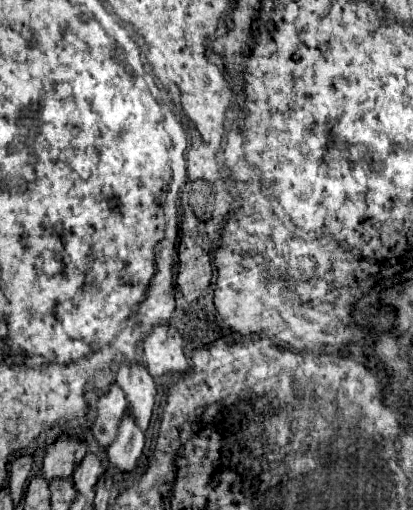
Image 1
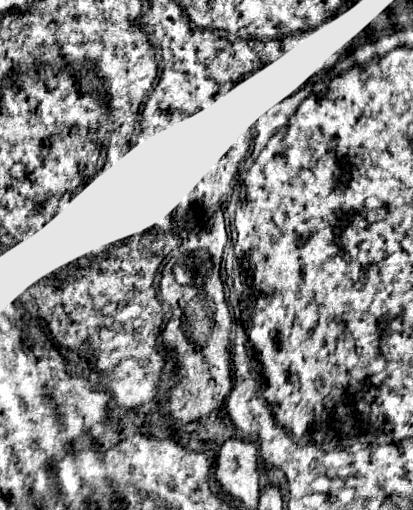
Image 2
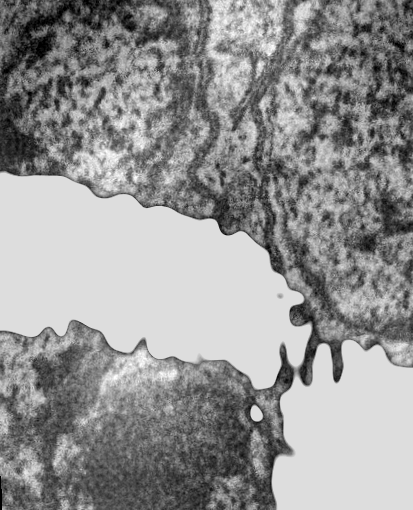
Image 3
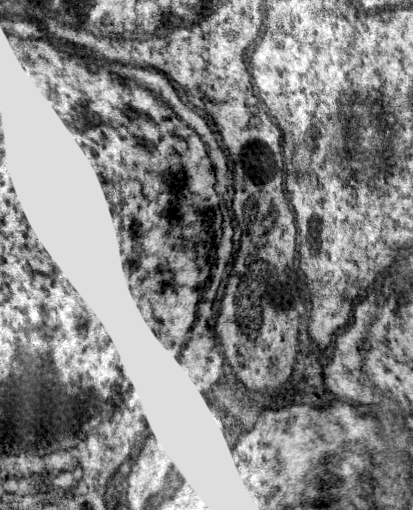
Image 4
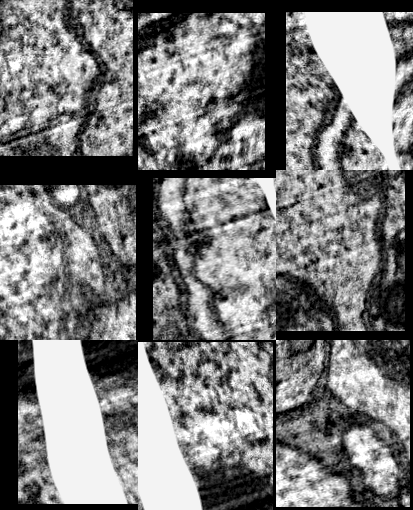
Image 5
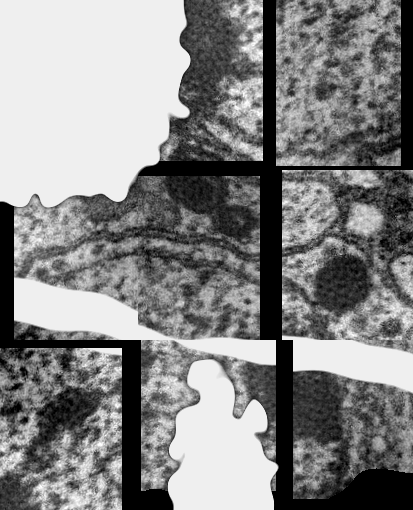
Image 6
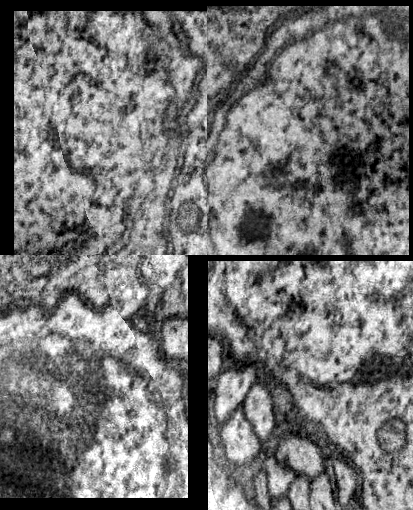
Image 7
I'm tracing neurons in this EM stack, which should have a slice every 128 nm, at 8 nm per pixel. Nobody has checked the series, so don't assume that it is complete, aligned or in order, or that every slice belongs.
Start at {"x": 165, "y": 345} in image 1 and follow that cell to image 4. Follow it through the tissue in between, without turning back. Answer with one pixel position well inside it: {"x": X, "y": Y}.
{"x": 147, "y": 478}

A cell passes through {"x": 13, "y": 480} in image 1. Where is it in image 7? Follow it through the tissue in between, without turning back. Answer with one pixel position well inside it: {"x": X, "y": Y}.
{"x": 345, "y": 480}

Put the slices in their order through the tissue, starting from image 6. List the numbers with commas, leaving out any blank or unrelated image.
6, 5, 4, 2, 3, 1, 7

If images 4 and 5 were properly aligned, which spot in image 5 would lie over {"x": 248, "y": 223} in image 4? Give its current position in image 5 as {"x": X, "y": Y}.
{"x": 159, "y": 252}

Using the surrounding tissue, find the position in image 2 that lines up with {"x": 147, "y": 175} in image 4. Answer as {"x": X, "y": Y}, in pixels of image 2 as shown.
{"x": 293, "y": 216}

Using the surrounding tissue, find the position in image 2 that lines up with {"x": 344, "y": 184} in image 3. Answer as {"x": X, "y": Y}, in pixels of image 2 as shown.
{"x": 304, "y": 290}

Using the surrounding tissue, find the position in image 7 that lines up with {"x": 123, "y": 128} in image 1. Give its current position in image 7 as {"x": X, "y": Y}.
{"x": 249, "y": 152}

